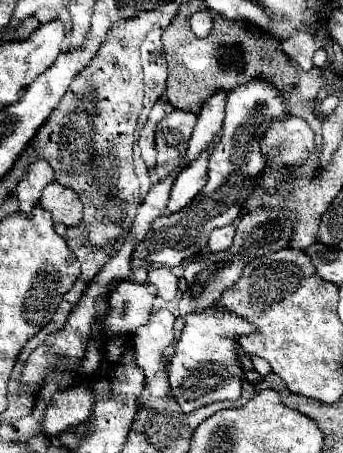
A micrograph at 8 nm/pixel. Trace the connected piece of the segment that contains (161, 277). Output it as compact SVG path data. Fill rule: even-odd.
M166 267L148 271L148 283L156 285L158 295L162 299L166 299L166 301L174 299L176 293L178 293L178 277L170 269L166 269Z

